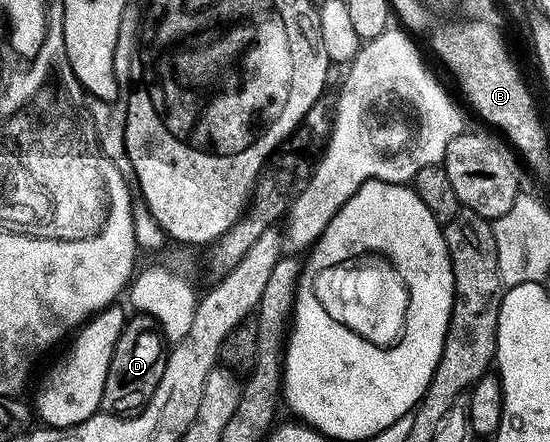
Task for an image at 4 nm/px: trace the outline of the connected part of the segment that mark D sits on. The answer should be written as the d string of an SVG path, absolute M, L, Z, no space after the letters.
M135 313L128 318L125 329L121 329L117 349L113 349L113 361L109 361L109 377L105 377L102 410L106 414L126 417L142 411L153 397L161 373L165 373L167 351L163 343L165 339L154 315Z

